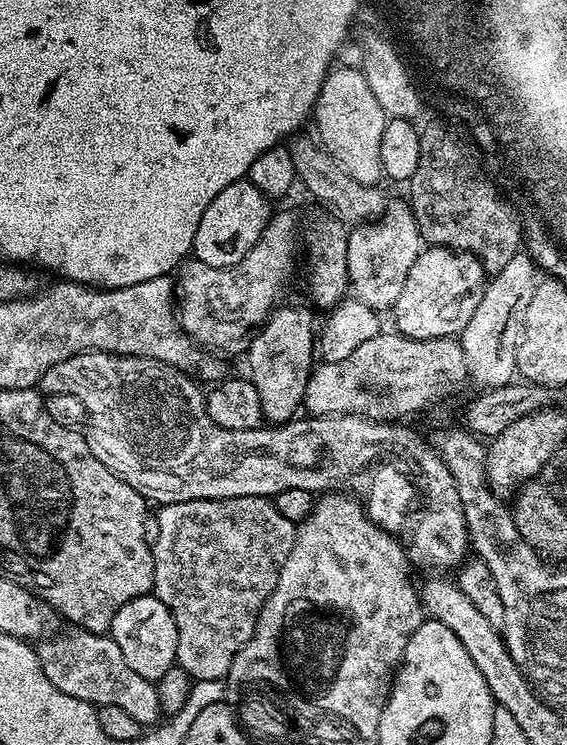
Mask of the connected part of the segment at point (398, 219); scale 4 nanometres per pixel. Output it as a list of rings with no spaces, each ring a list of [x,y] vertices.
[[[389,203],[383,216],[355,225],[348,234],[348,281],[355,299],[361,300],[376,312],[384,314],[395,309],[402,286],[406,286],[406,274],[422,250],[420,231],[416,225],[415,214],[407,203]]]

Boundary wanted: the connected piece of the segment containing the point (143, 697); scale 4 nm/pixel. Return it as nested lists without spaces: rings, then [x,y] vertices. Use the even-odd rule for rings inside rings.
[[[75,626],[65,629],[65,632],[57,631],[39,641],[40,665],[46,678],[50,678],[62,694],[70,694],[70,698],[82,698],[82,702],[100,708],[118,706],[141,726],[155,725],[162,716],[155,683],[142,678],[142,674],[137,674],[128,665],[126,658],[122,658],[122,650],[118,650],[118,642],[102,632],[88,632]]]

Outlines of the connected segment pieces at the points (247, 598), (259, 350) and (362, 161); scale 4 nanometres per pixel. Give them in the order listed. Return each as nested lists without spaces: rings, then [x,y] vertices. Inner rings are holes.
[[[266,496],[226,498],[225,500],[191,500],[165,504],[154,516],[154,558],[152,592],[170,610],[178,626],[176,664],[197,680],[224,680],[234,658],[256,632],[266,598],[274,590],[286,558],[296,541],[297,525],[283,516]]]
[[[300,304],[277,307],[268,319],[259,325],[246,349],[247,379],[252,381],[254,390],[258,390],[265,421],[272,426],[288,423],[297,415],[296,407],[299,409],[304,403],[306,386],[314,367],[313,309],[308,308],[303,308]]]
[[[356,67],[353,72],[339,72],[332,76],[316,99],[314,109],[314,124],[316,120],[315,135],[321,144],[335,160],[344,167],[346,174],[363,184],[379,185],[384,171],[382,170],[382,130],[386,123],[386,117],[382,106],[378,104],[378,98],[374,96],[374,90],[370,88],[370,82],[364,77],[363,71]]]

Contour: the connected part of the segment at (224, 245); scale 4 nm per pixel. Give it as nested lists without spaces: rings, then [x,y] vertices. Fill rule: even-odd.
[[[245,178],[234,182],[206,206],[206,214],[202,214],[202,222],[198,222],[198,234],[194,234],[191,255],[206,266],[234,266],[250,254],[273,215],[274,208],[268,197],[251,180]]]

